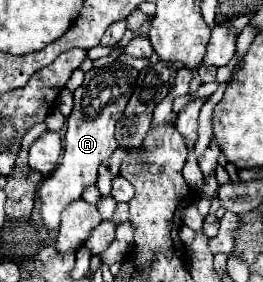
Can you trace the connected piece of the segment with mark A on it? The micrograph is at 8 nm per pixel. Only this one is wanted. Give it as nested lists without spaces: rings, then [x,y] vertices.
[[[118,61],[110,63],[108,67],[102,67],[102,69],[92,69],[84,75],[84,81],[82,85],[74,91],[74,109],[68,117],[68,129],[66,129],[66,137],[64,137],[64,153],[62,153],[62,159],[56,167],[54,173],[50,173],[42,185],[40,185],[40,217],[42,217],[42,223],[48,231],[58,231],[60,227],[60,215],[62,211],[72,203],[72,201],[78,201],[84,193],[86,187],[90,185],[96,185],[96,179],[98,179],[98,167],[102,165],[102,161],[106,157],[110,157],[116,149],[118,149],[118,141],[114,137],[114,127],[116,127],[116,121],[122,117],[124,113],[124,107],[130,99],[130,93],[134,91],[134,81],[138,77],[138,71],[132,69],[132,67],[126,67],[126,65],[120,65]]]

